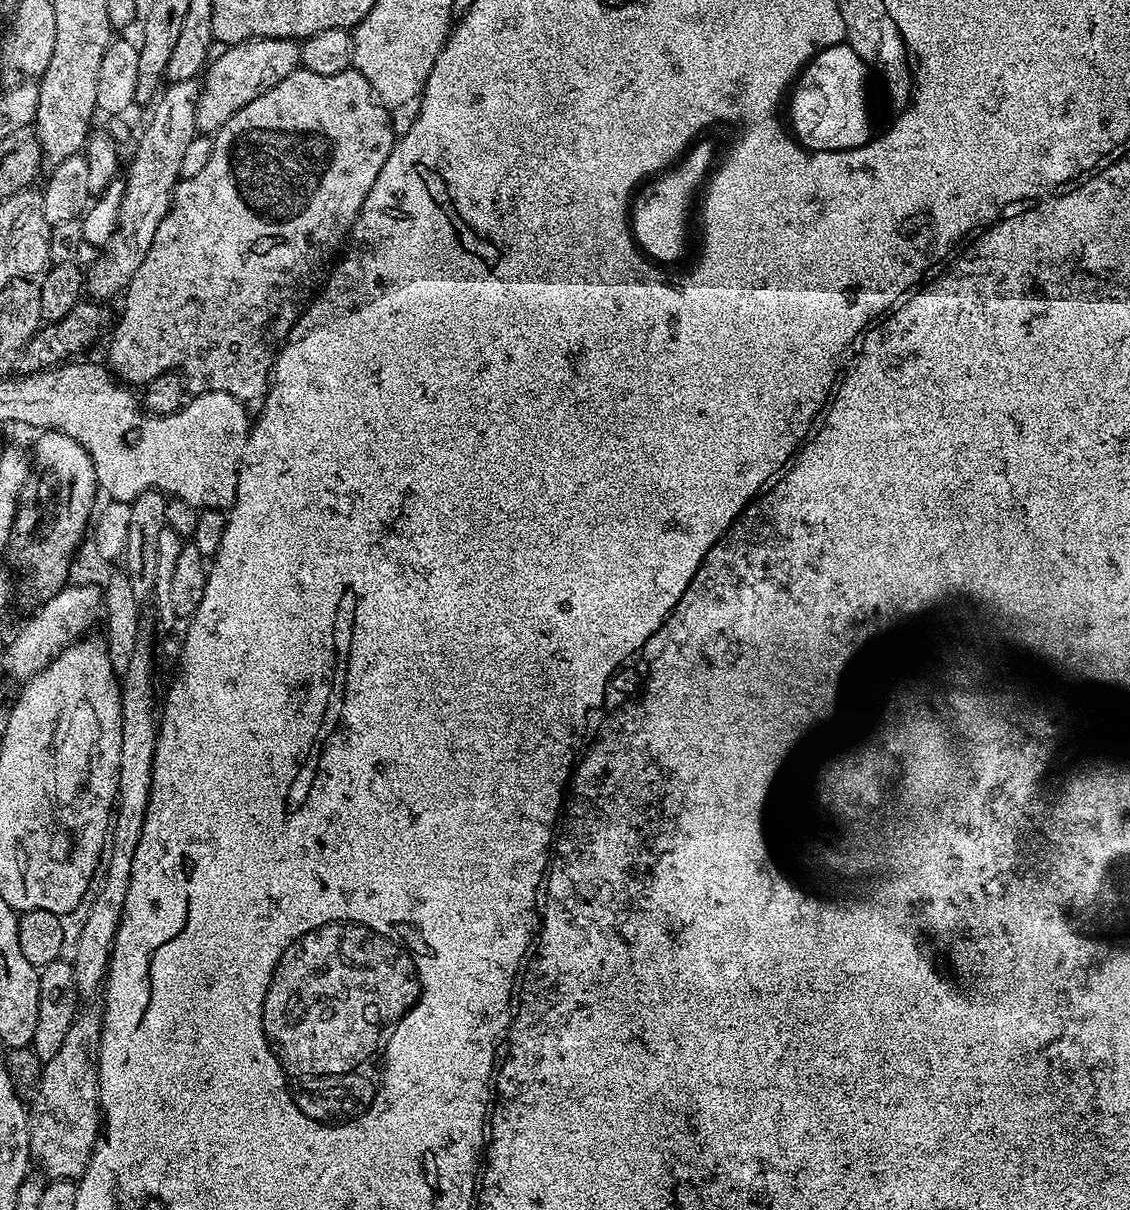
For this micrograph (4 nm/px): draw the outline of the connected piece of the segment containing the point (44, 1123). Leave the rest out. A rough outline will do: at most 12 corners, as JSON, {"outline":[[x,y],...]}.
{"outline":[[88,1002],[30,1104],[31,1159],[79,1181],[102,1135],[104,1010]]}

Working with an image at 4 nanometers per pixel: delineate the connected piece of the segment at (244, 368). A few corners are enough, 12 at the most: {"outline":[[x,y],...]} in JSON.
{"outline":[[302,66],[215,133],[107,367],[263,401],[398,136]]}

